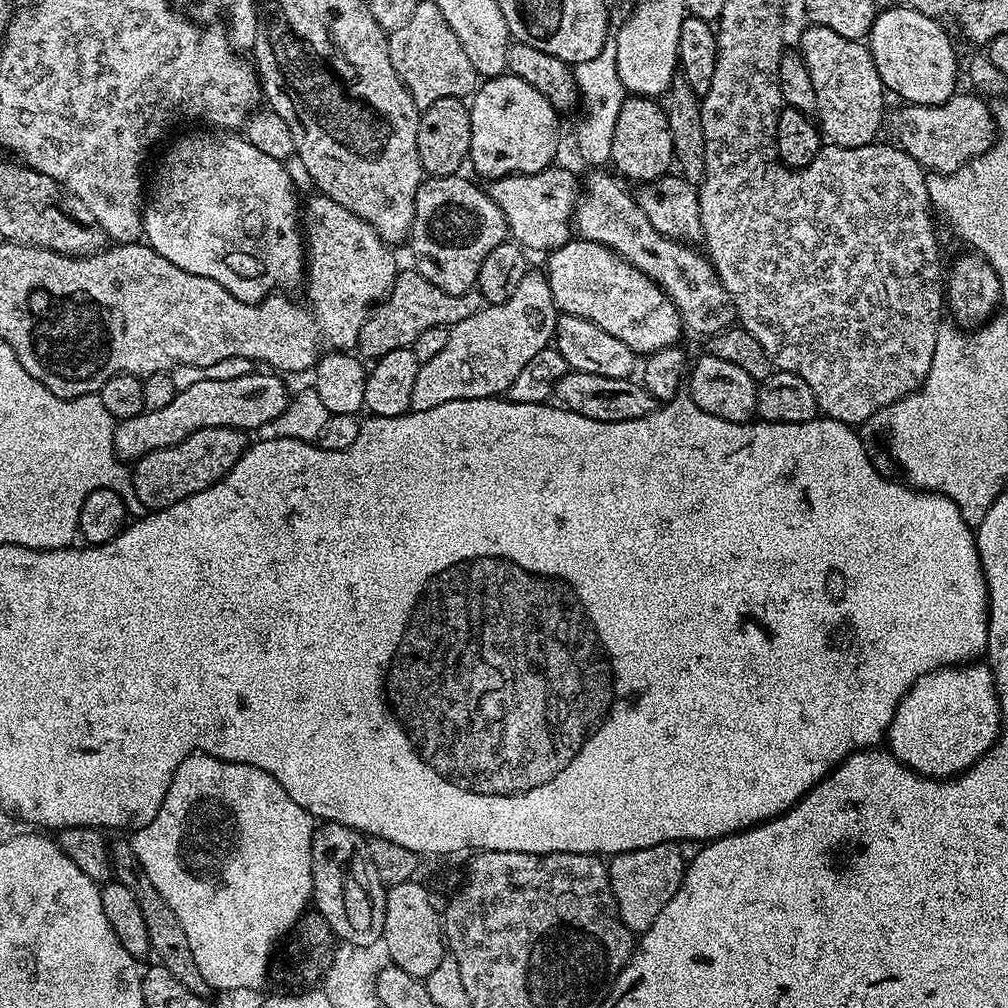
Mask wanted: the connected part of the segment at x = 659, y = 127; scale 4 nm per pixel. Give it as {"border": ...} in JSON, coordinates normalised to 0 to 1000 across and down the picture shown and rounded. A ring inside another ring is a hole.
{"border":[[[624,94],[617,101],[617,109],[613,109],[613,125],[609,125],[605,163],[620,180],[631,179],[632,184],[664,174],[669,163],[665,125],[658,106],[648,96]]]}

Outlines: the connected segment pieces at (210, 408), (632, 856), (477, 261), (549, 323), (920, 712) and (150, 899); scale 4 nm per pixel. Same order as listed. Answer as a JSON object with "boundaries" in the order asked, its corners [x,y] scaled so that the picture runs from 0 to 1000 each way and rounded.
{"boundaries":[[[[251,367],[240,371],[240,375],[205,377],[192,379],[192,383],[176,389],[172,398],[161,406],[142,408],[133,415],[118,418],[113,427],[113,446],[120,457],[134,458],[145,450],[162,444],[172,444],[188,431],[205,425],[237,425],[257,427],[284,407],[288,390],[277,372],[266,367]]],[[[670,836],[641,839],[637,843],[615,845],[602,854],[603,870],[613,899],[613,907],[628,927],[637,927],[649,919],[649,911],[657,907],[657,899],[669,891],[679,874],[681,849]]],[[[460,173],[431,175],[418,182],[411,200],[407,243],[409,242],[409,254],[413,257],[412,269],[417,270],[419,276],[431,280],[435,288],[442,288],[447,294],[469,289],[472,286],[474,272],[478,268],[478,260],[482,260],[482,254],[504,237],[504,220],[498,208],[494,208],[494,204],[484,195],[479,186],[467,183]]],[[[523,267],[515,287],[502,300],[478,304],[458,319],[447,322],[438,350],[417,362],[408,406],[418,409],[441,399],[492,395],[503,390],[527,355],[549,340],[555,313],[543,273],[537,267]]],[[[976,657],[938,661],[911,673],[893,693],[879,727],[879,742],[891,757],[927,774],[951,771],[988,739],[992,697],[984,665]]],[[[126,832],[117,834],[115,838],[112,836],[109,846],[110,864],[114,872],[121,879],[125,879],[125,883],[129,883],[133,891],[137,891],[137,900],[141,903],[141,911],[145,914],[149,927],[150,947],[155,948],[154,951],[160,958],[169,962],[169,966],[173,966],[173,970],[177,970],[177,974],[181,974],[185,982],[192,982],[192,986],[205,989],[208,981],[204,970],[200,970],[200,962],[196,962],[196,957],[192,955],[192,945],[188,943],[188,934],[185,932],[185,923],[181,923],[181,915],[177,915],[177,910],[173,908],[173,903],[169,903],[165,891],[157,887],[153,875],[145,871],[145,863],[137,855],[130,836]]]]}

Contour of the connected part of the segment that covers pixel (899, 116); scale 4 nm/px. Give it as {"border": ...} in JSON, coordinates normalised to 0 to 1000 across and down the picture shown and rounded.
{"border":[[[971,94],[943,95],[934,103],[901,103],[884,112],[885,131],[888,142],[897,148],[913,166],[925,173],[939,173],[950,169],[958,161],[978,153],[988,141],[988,116]]]}

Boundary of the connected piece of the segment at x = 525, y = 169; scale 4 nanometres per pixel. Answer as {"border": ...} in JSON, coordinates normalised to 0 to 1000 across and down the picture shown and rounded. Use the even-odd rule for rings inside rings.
{"border":[[[507,73],[489,75],[481,78],[479,82],[473,86],[466,99],[466,149],[464,150],[466,167],[468,163],[469,169],[472,170],[474,174],[484,175],[483,178],[485,180],[490,180],[499,175],[509,175],[515,171],[518,173],[530,173],[534,169],[545,166],[545,164],[551,160],[548,158],[552,155],[552,138],[556,135],[556,123],[552,118],[554,118],[552,106],[550,106],[541,95],[534,93],[534,89],[530,89],[530,85],[526,85],[526,81],[518,81],[518,77],[514,77]]]}

